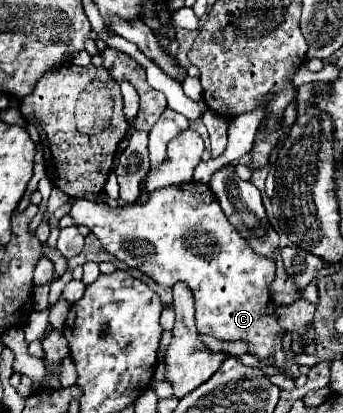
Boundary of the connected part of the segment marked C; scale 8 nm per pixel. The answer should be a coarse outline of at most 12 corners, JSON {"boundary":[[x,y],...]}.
{"boundary":[[206,183],[70,215],[110,255],[194,293],[196,329],[284,355],[272,259]]}

